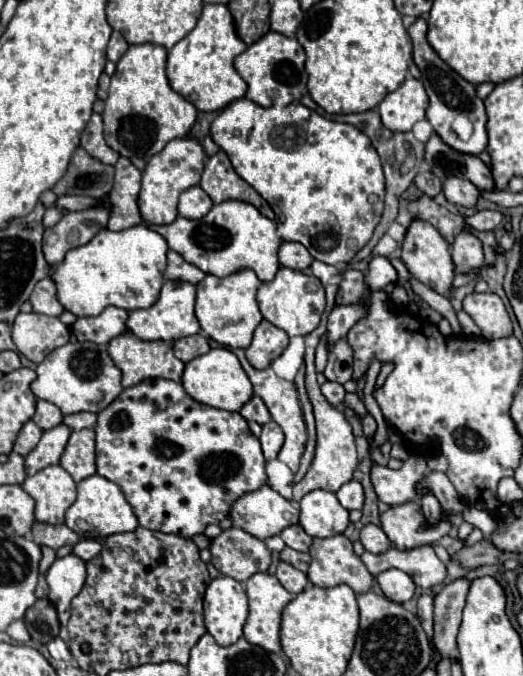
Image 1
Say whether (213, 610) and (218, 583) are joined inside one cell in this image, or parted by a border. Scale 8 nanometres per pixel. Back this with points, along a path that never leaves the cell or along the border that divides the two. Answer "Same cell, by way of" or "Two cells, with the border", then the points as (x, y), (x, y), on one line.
Same cell, by way of (212, 591)

